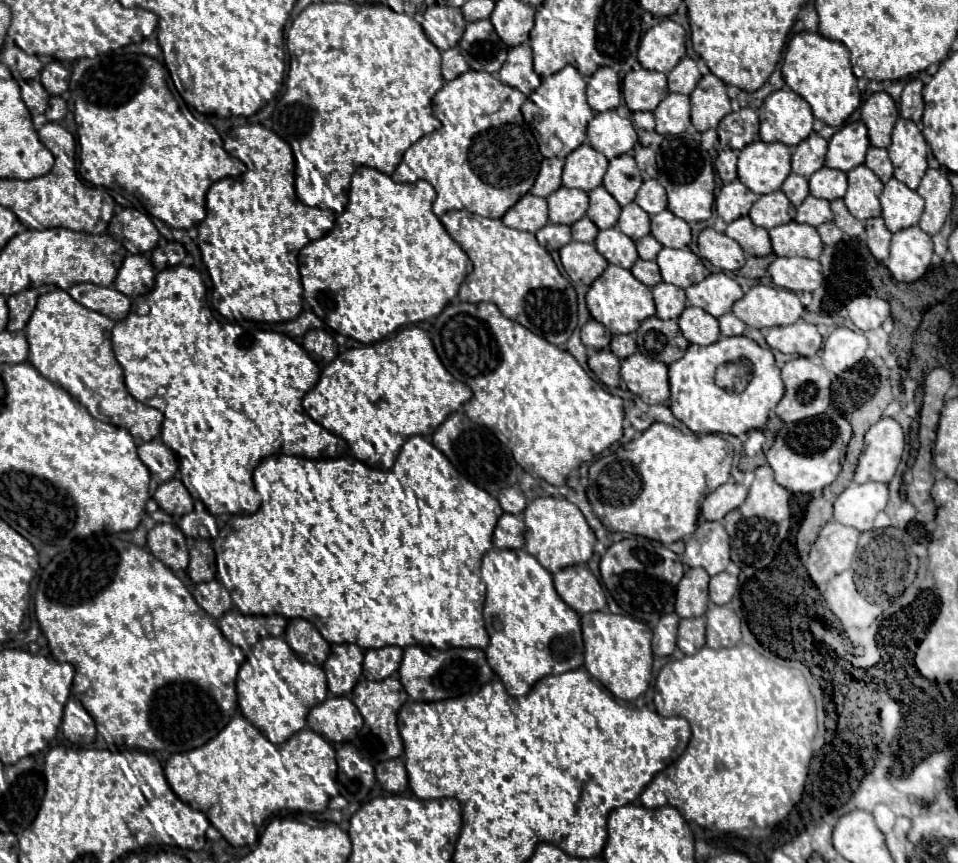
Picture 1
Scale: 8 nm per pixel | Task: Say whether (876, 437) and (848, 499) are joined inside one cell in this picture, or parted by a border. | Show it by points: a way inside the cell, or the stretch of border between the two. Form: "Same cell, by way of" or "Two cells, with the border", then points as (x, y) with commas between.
Two cells, with the border (856, 483), (864, 484), (868, 481), (887, 483)

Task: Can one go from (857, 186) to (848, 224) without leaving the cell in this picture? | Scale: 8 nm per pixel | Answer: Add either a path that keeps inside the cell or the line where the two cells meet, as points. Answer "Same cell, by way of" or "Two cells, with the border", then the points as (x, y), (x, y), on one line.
Two cells, with the border (843, 198), (846, 207), (850, 210), (850, 213), (853, 214), (854, 217), (857, 217), (860, 221), (865, 222)

